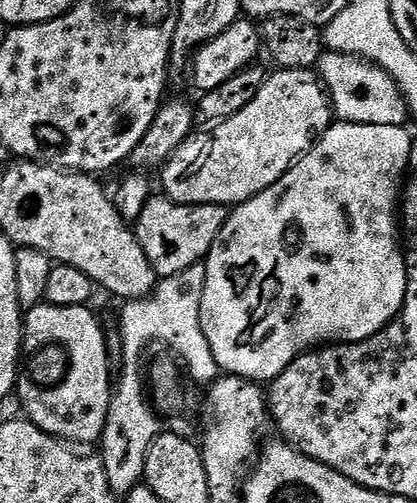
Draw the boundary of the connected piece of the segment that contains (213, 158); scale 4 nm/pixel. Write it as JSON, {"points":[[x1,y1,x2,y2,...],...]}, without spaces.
{"points":[[303,68,274,71,265,85,231,118,220,121,210,140,194,134,160,169,164,195,177,204,236,206,267,190,292,168,331,124,331,101,318,77]]}

